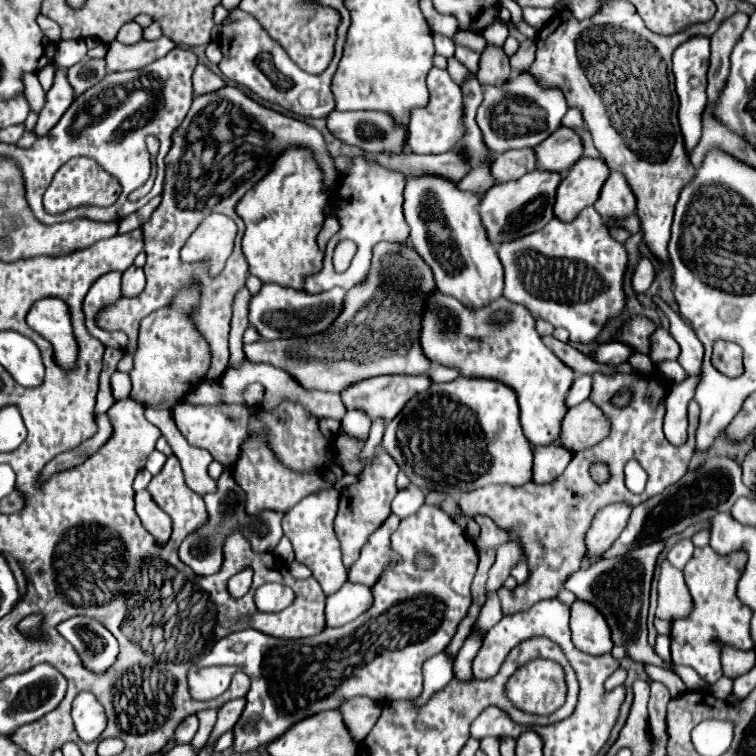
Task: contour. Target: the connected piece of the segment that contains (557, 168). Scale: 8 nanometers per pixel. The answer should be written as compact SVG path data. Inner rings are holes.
M560 126L550 138L536 146L538 168L558 174L570 170L582 156L584 156L582 138L572 128L566 126Z

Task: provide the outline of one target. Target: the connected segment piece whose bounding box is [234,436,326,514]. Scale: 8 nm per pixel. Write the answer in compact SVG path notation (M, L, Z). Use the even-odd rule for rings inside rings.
M250 436L244 442L240 460L234 464L234 479L242 486L242 490L248 494L248 502L246 502L246 512L248 514L256 514L258 510L264 510L264 508L270 508L270 510L285 514L296 502L300 502L304 496L326 488L326 484L322 484L318 472L294 474L292 470L282 466L276 460L276 456L272 454L272 450L266 446L262 436L258 436L258 438ZM278 498L280 498L280 506L278 506Z

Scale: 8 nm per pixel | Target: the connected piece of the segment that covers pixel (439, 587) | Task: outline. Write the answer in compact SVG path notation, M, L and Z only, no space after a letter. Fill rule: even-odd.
M424 504L414 516L408 516L400 522L398 530L392 534L392 550L396 550L400 556L402 556L402 562L400 564L390 564L382 576L378 578L378 582L372 586L372 592L374 592L374 604L368 612L364 612L360 618L348 622L346 626L340 626L340 628L324 628L320 634L316 636L310 636L310 638L302 638L302 640L280 640L280 638L274 638L274 636L268 636L268 634L262 634L258 630L252 630L250 628L250 644L252 644L252 652L250 652L250 668L240 668L242 672L246 672L252 680L252 690L246 694L246 708L240 716L240 720L236 722L236 726L232 728L232 734L234 734L234 744L232 748L238 752L238 754L244 754L244 752L252 752L252 750L258 750L262 746L268 746L272 740L278 740L278 736L282 736L288 728L292 728L294 724L298 724L298 720L304 720L306 716L314 716L322 710L332 710L332 708L338 708L344 700L350 700L354 696L368 696L376 702L394 702L394 700L416 700L420 694L422 694L422 664L426 658L446 650L446 646L450 644L452 636L456 634L456 628L460 624L460 620L466 616L468 612L468 606L472 602L470 598L470 584L472 584L472 578L476 574L476 566L478 566L478 552L476 552L476 546L468 540L468 536L464 536L464 532L460 530L458 524L452 522L452 518L442 512L440 508L436 506L430 506L430 504ZM420 554L426 554L430 558L434 558L434 564L432 568L420 568L416 564L416 558Z

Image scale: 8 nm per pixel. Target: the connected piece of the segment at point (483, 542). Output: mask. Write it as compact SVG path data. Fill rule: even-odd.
M476 514L474 520L478 522L480 526L480 538L478 538L478 546L482 548L500 548L502 544L506 544L506 540L510 538L510 534L506 530L502 530L492 518L488 516L482 516L482 514Z

